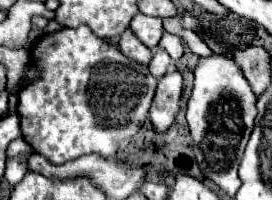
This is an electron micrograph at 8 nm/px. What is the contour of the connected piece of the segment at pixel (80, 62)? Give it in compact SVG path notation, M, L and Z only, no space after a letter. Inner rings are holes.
M78 26L42 34L30 48L30 58L38 76L24 84L18 92L22 136L34 152L46 156L52 164L64 164L66 160L76 160L84 154L114 158L120 150L120 142L130 140L142 128L152 104L156 80L150 76L146 66L138 66L138 62L128 60L114 44L94 36L90 28Z

